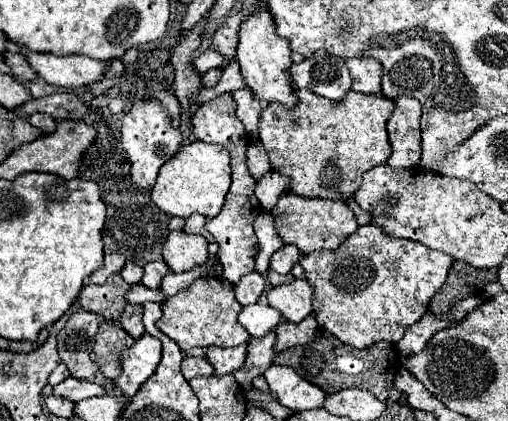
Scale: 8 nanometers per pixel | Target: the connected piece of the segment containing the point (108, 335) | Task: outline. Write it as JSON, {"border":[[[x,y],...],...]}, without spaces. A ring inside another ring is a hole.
{"border":[[[102,323],[90,359],[100,367],[106,379],[116,379],[120,373],[120,353],[132,343],[134,339],[128,337],[118,323]]]}

